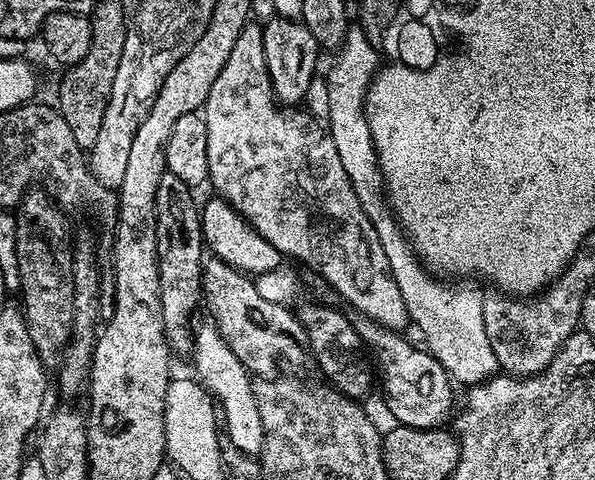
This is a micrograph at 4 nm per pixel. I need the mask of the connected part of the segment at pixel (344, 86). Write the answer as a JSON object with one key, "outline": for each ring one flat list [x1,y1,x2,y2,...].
{"outline":[[349,26,344,46,339,48,335,56,336,64,326,72,330,93,326,130,332,136,334,149,338,149,342,169,346,169,346,177,350,177,350,185,366,217,378,233,378,241,382,245,382,253,386,253,392,279,398,285,398,293,402,293,402,301,406,301,409,320,414,327,416,323,421,337,424,338,423,346,428,354,443,365,444,370,457,384,483,385,497,374,498,364,494,349,490,349,490,337,486,337,486,321,482,321,481,292,471,291,468,287,455,287,452,284,455,282,433,275,416,258,382,190,374,141,370,125,364,116,364,98,382,63,376,56,376,51,377,44,368,40,360,26]]}

